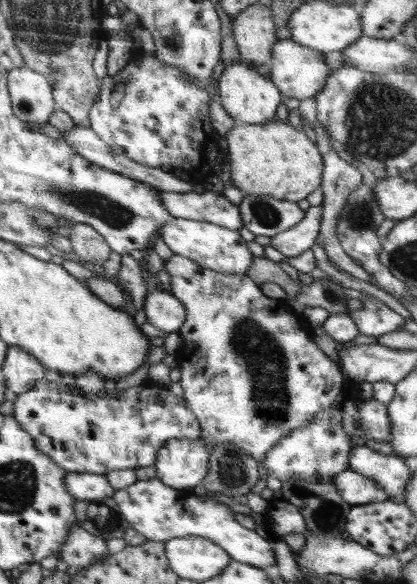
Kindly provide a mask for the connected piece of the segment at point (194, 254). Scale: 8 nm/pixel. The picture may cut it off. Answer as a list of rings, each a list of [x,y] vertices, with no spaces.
[[[174,218],[161,229],[160,238],[178,255],[187,257],[191,262],[220,273],[247,274],[251,264],[251,252],[245,240],[229,227],[217,223]]]

